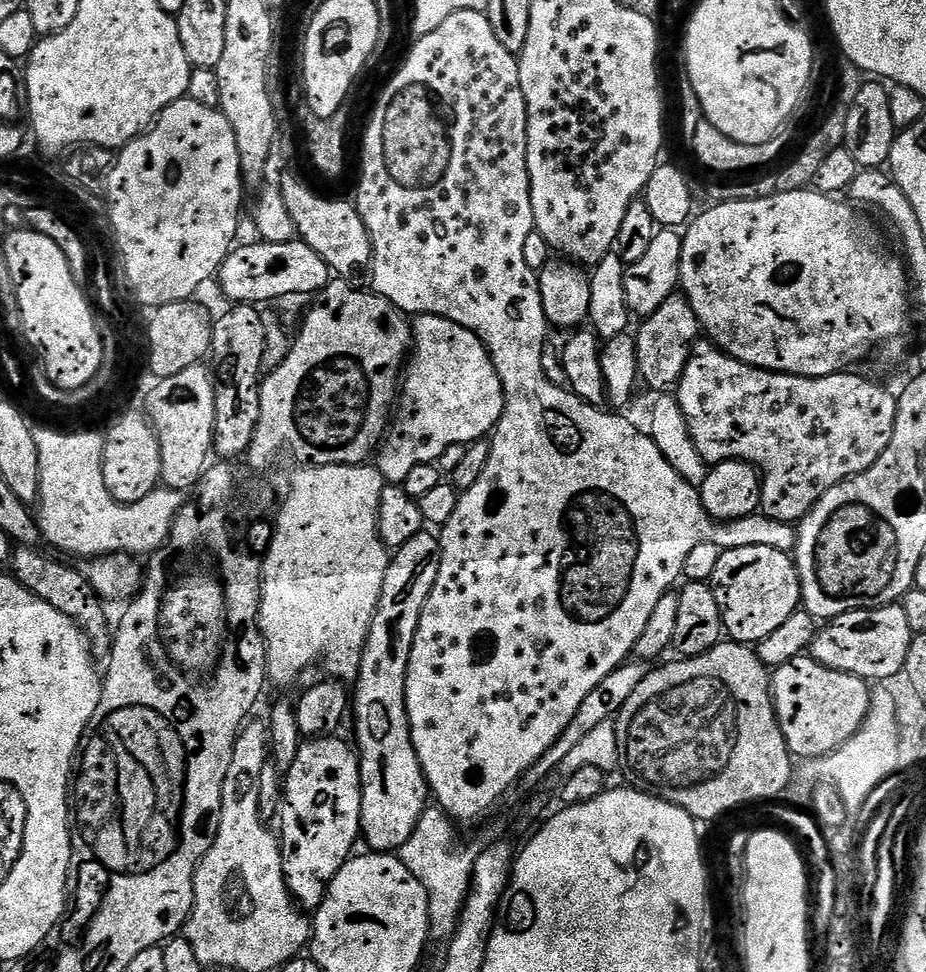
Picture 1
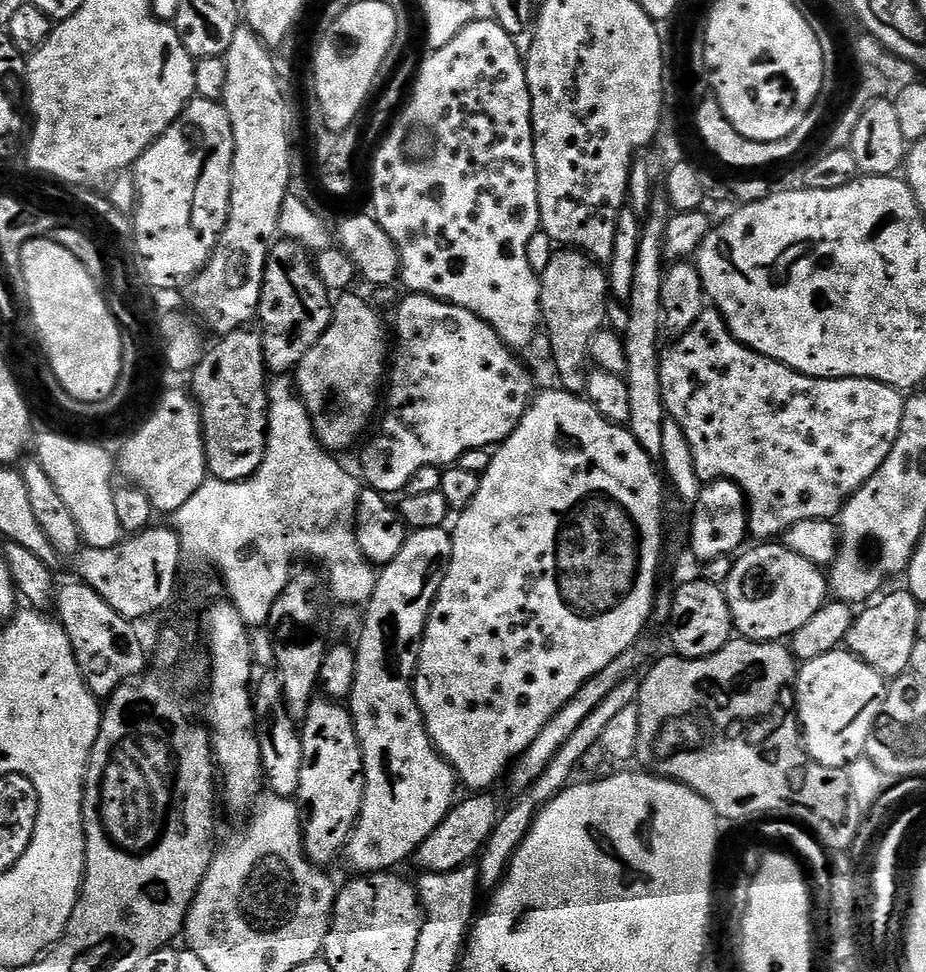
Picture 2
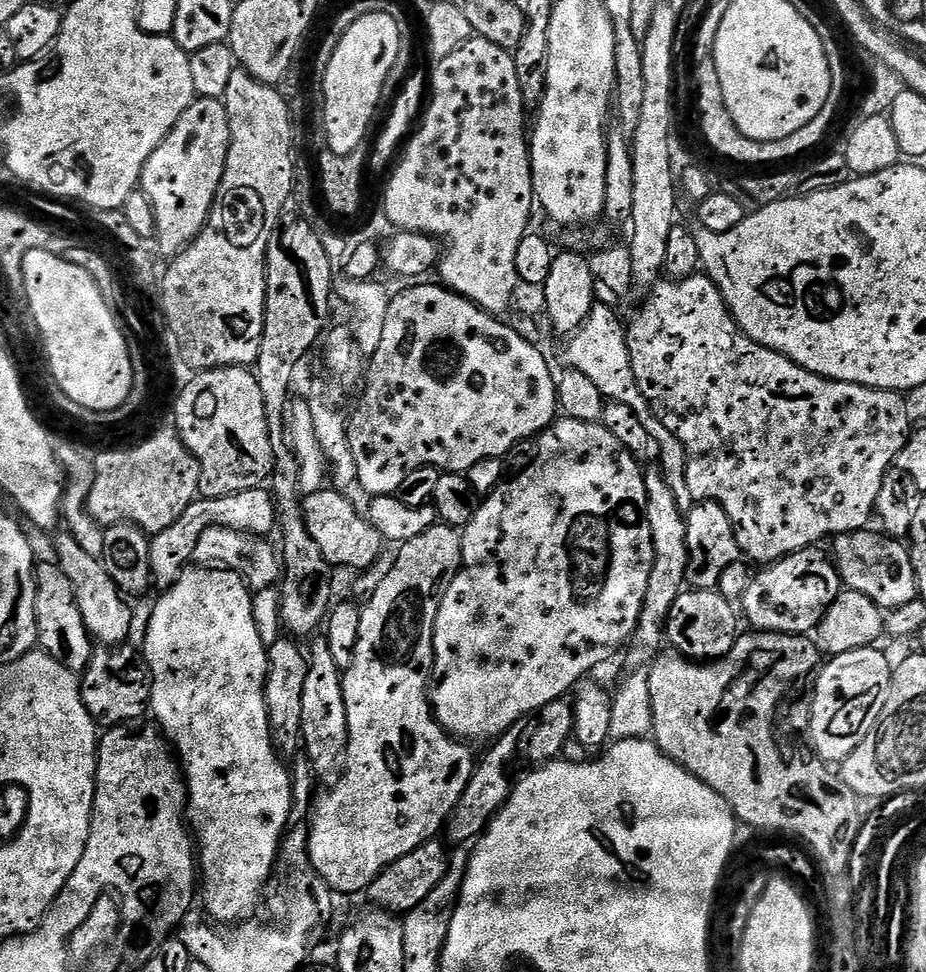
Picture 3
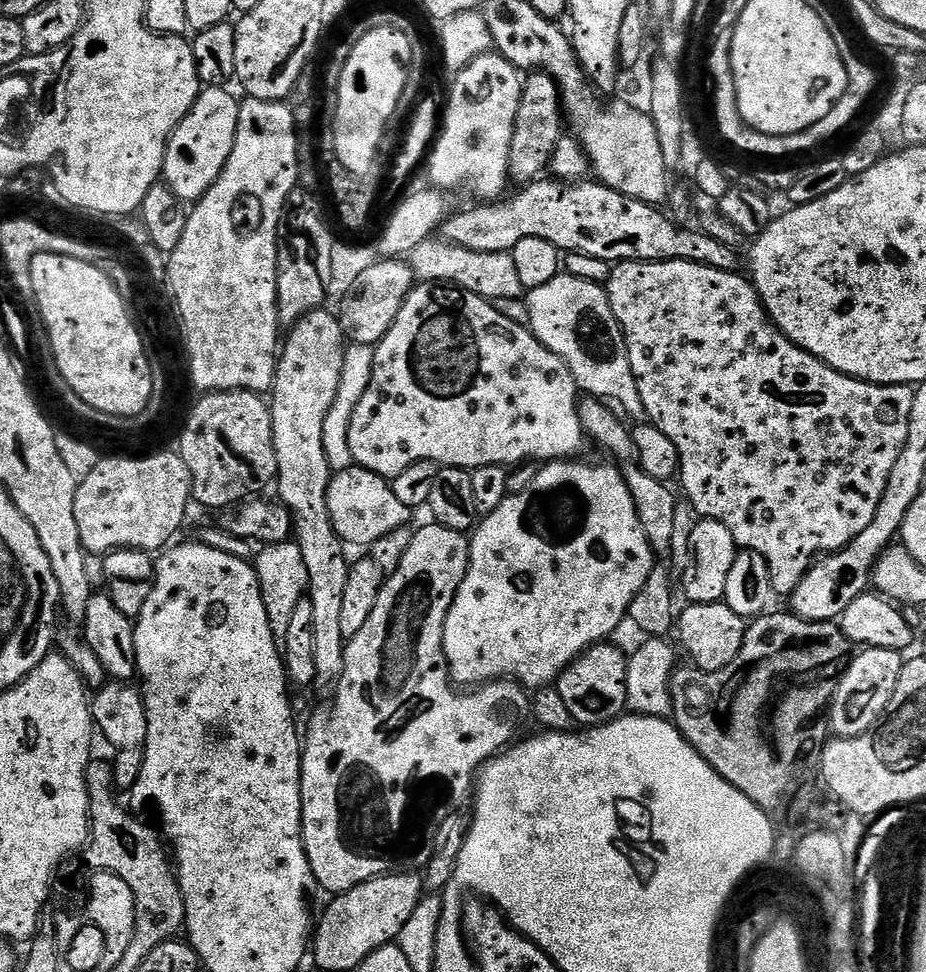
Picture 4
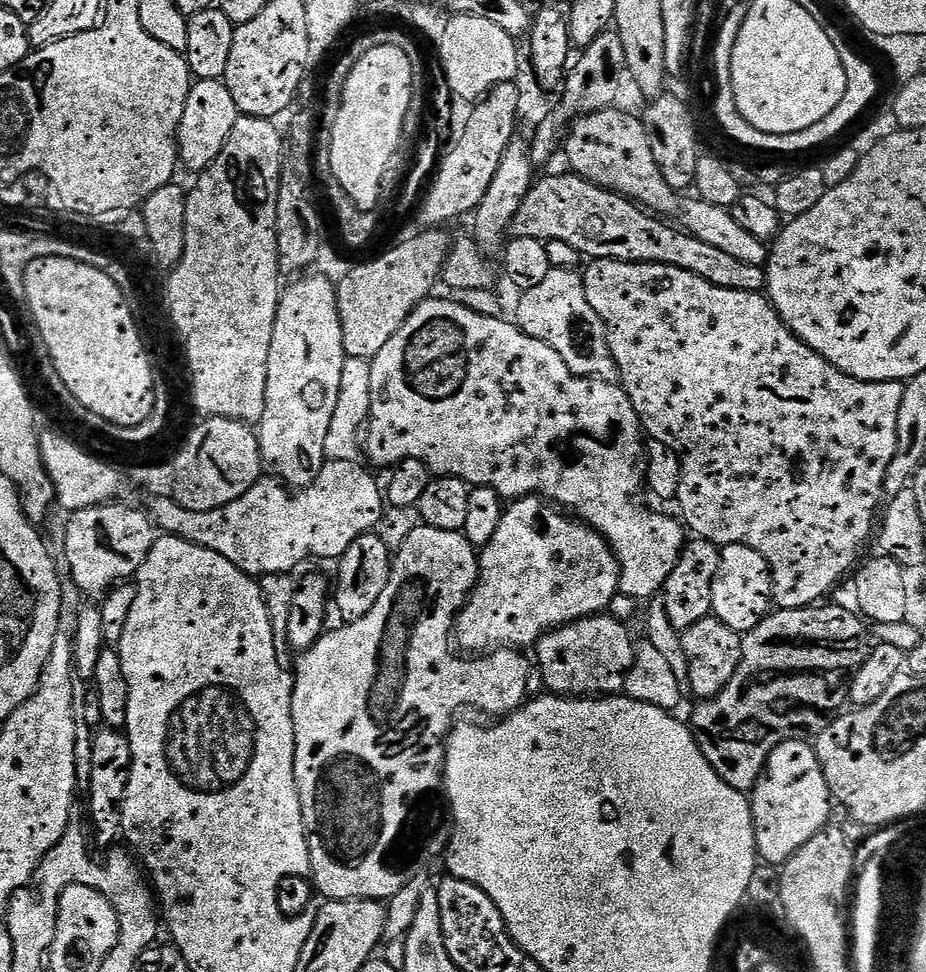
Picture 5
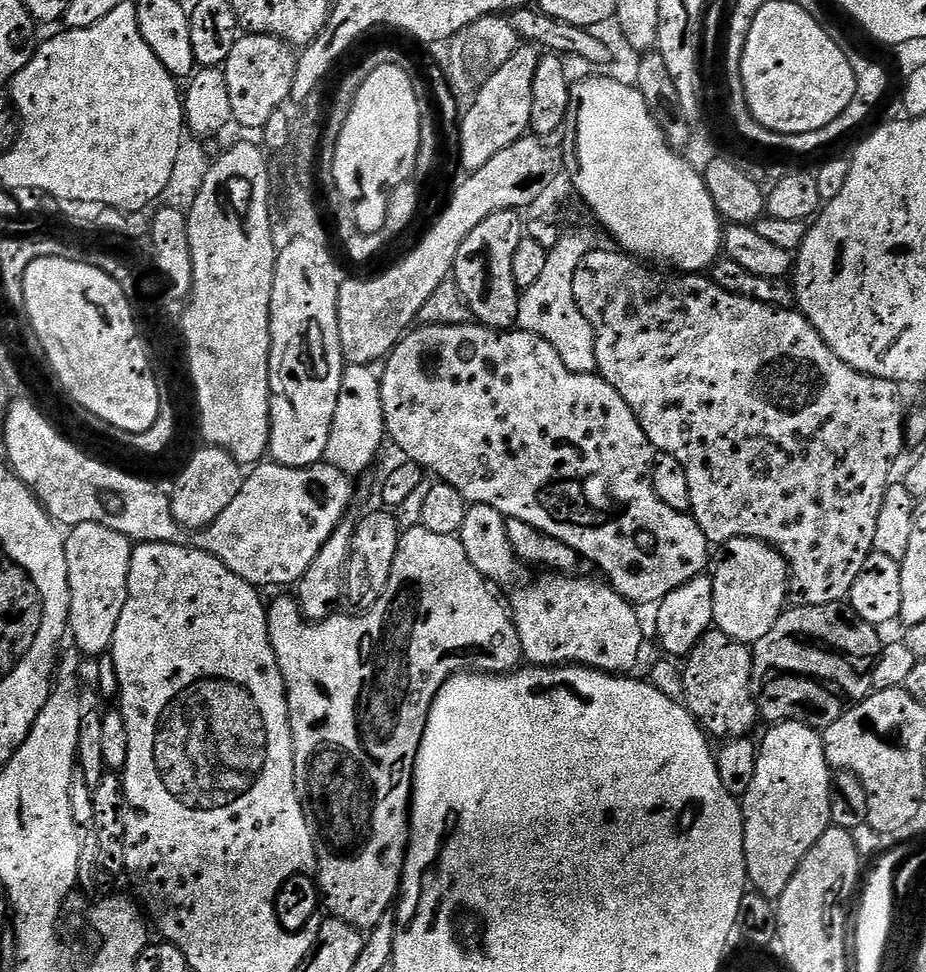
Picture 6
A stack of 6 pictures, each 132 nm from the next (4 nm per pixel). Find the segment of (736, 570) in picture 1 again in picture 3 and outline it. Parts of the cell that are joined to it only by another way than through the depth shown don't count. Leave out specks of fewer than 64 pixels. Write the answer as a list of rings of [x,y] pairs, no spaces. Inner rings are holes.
[[[819,547],[803,548],[783,556],[775,564],[761,567],[753,575],[750,590],[742,601],[742,616],[761,632],[790,632],[808,634],[820,627],[826,610],[839,598],[842,591],[840,571],[835,563],[824,564]]]

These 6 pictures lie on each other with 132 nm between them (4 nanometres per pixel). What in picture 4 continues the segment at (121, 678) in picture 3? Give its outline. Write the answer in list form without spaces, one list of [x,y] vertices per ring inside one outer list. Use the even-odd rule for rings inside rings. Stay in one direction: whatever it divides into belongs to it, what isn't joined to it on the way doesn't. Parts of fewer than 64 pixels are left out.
[[[108,682],[95,689],[96,697],[90,700],[90,711],[95,731],[116,753],[110,759],[110,779],[117,789],[131,789],[144,761],[146,738],[146,714],[144,700],[139,687],[131,688],[128,682]]]

